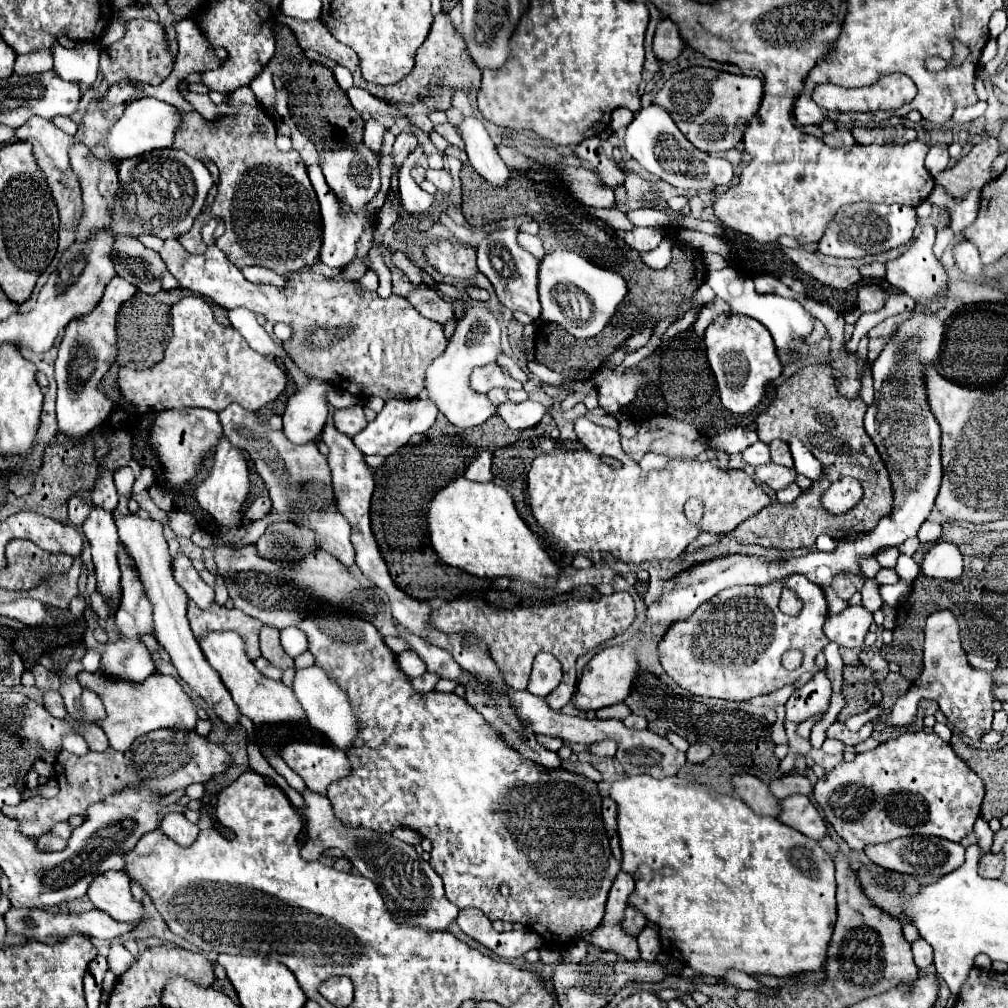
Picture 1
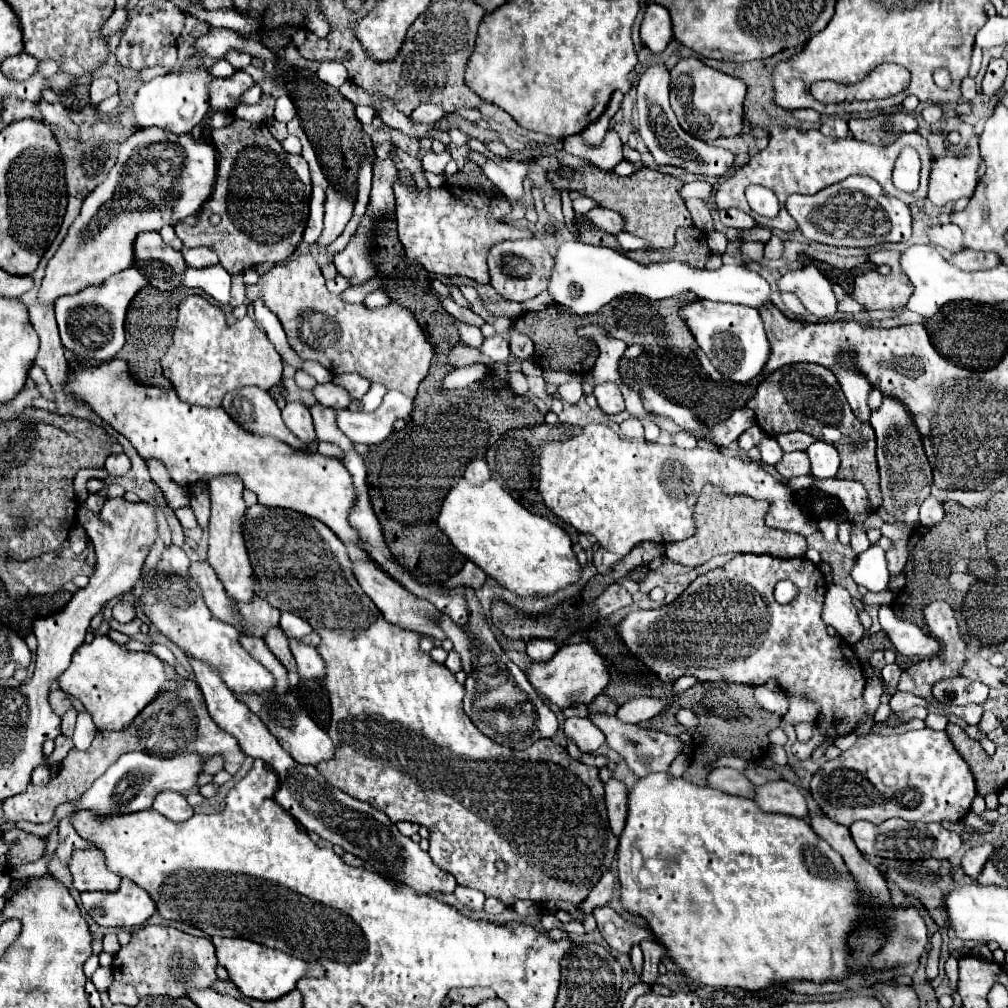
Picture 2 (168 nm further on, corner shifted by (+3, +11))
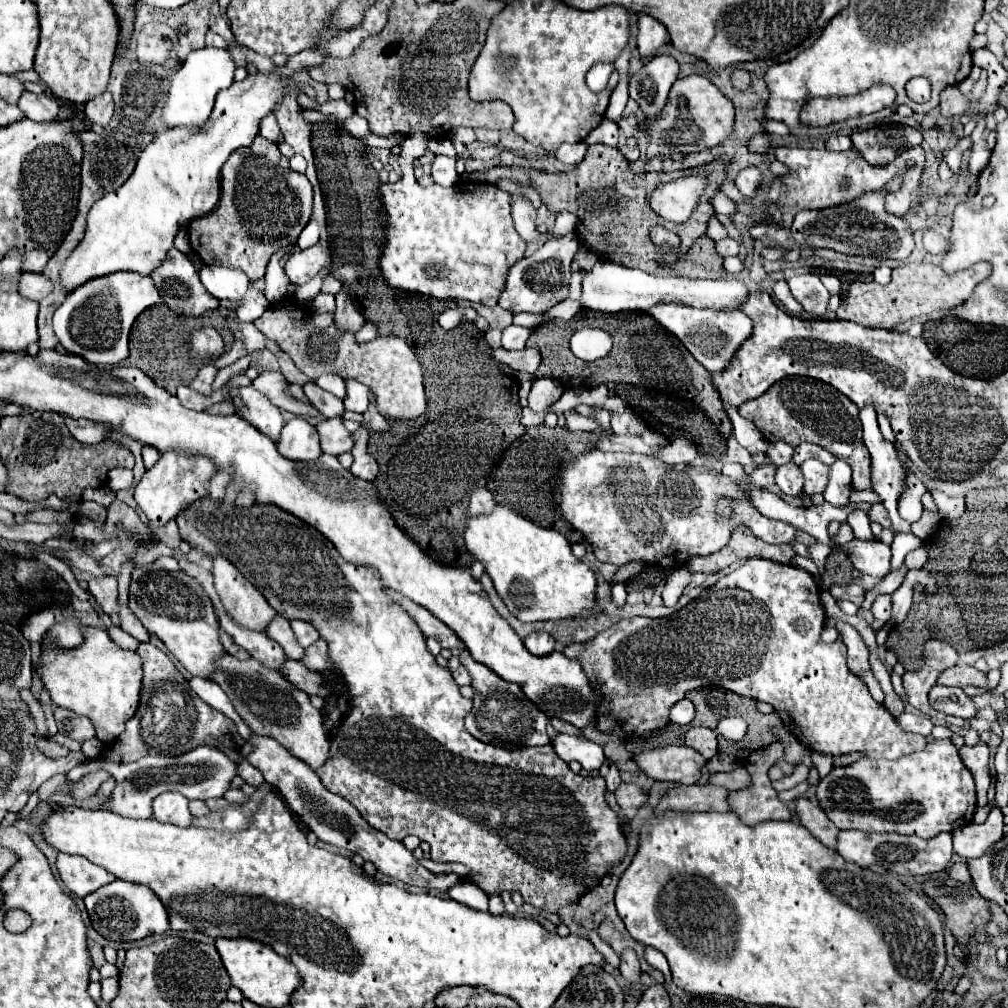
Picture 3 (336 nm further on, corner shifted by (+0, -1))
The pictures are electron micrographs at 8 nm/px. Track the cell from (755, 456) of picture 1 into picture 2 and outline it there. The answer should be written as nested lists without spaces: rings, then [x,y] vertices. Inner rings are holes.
[[[766,436],[766,438],[762,438],[762,442],[758,442],[758,450],[760,450],[760,456],[762,456],[762,460],[766,462],[766,464],[770,464],[770,466],[774,466],[780,458],[782,458],[782,448],[778,446],[778,442],[772,438],[772,436]]]

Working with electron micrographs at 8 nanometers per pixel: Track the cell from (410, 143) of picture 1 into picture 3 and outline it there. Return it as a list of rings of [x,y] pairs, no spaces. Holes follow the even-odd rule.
[[[341,290],[335,298],[337,298],[337,310],[335,310],[335,320],[333,320],[333,324],[335,324],[337,328],[349,330],[349,332],[353,332],[353,334],[355,334],[357,330],[361,330],[361,326],[363,326],[365,320],[363,320],[363,316],[357,312],[357,308],[355,308],[349,292]]]

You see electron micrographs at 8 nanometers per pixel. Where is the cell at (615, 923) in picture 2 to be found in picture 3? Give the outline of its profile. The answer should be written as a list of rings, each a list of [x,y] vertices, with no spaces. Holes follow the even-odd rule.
[[[625,950],[621,954],[621,966],[619,966],[619,972],[623,974],[625,980],[637,984],[639,982],[639,976],[641,976],[641,968],[639,968],[639,960],[635,956],[633,950]]]

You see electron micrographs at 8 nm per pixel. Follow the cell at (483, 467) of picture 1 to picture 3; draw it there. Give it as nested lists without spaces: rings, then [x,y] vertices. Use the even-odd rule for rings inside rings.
[[[479,488],[471,494],[471,502],[469,502],[469,514],[471,516],[481,516],[481,514],[491,514],[493,508],[497,506],[497,502],[493,500],[491,492],[487,488]]]

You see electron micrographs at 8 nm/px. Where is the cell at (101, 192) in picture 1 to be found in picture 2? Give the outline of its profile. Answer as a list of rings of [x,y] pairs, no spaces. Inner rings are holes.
[[[40,100],[40,102],[38,102],[38,108],[40,108],[40,112],[42,112],[46,124],[56,126],[56,128],[62,128],[72,140],[78,140],[78,138],[80,138],[78,126],[70,120],[66,108],[64,108],[60,102],[56,102],[56,104],[48,104],[46,100]]]

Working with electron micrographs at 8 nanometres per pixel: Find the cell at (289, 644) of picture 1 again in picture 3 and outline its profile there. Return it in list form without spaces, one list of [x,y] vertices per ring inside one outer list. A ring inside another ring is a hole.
[[[291,620],[291,628],[293,628],[293,632],[295,632],[297,642],[299,642],[303,648],[311,646],[311,644],[319,638],[317,628],[313,628],[313,626],[311,626],[309,622],[305,622],[305,620]]]

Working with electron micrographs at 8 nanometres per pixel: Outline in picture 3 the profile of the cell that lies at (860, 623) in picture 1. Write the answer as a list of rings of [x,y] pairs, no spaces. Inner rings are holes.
[[[837,620],[837,630],[839,630],[839,634],[841,634],[841,640],[843,640],[845,646],[847,646],[847,664],[849,664],[849,670],[865,682],[865,686],[869,688],[873,700],[879,702],[879,704],[883,704],[883,698],[885,698],[885,696],[883,696],[883,690],[881,690],[877,678],[875,678],[873,672],[871,672],[869,648],[867,648],[867,644],[863,642],[861,634],[859,634],[851,624],[847,624],[847,622],[843,622],[843,620]]]

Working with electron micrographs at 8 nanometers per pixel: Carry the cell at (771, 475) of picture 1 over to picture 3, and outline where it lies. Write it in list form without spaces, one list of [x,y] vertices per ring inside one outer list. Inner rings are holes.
[[[811,458],[801,464],[801,470],[805,476],[805,494],[821,494],[825,490],[825,482],[829,480],[829,466]]]

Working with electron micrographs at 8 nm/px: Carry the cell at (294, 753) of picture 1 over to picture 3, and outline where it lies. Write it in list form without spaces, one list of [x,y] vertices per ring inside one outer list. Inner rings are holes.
[[[225,654],[225,658],[221,658],[221,670],[217,670],[211,680],[215,680],[227,692],[233,706],[255,734],[275,738],[281,746],[293,752],[295,758],[307,762],[313,770],[317,770],[329,758],[329,740],[323,730],[319,710],[311,706],[309,696],[303,690],[297,690],[291,682],[285,682],[279,672],[265,668],[253,658],[241,662],[231,654]]]

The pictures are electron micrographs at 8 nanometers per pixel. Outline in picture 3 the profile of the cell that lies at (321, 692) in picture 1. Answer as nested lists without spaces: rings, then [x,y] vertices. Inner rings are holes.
[[[275,616],[275,618],[271,620],[271,624],[267,626],[267,636],[269,636],[271,640],[275,640],[277,644],[283,646],[287,658],[293,658],[293,660],[301,660],[301,658],[303,658],[305,650],[297,644],[297,640],[295,640],[295,636],[293,636],[293,630],[291,630],[291,626],[289,626],[289,620],[285,620],[285,618],[281,618],[281,616]]]

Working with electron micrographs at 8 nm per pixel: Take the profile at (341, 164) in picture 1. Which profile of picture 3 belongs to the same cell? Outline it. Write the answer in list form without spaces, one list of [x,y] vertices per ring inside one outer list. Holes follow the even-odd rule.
[[[315,244],[307,250],[295,252],[285,262],[285,274],[291,284],[305,284],[309,282],[323,266],[329,264],[329,250],[321,244]]]

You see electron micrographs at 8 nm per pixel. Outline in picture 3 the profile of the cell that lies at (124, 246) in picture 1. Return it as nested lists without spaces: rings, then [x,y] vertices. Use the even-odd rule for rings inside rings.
[[[173,248],[167,254],[167,260],[151,272],[155,286],[167,302],[167,306],[179,316],[201,316],[217,310],[219,302],[205,294],[205,288],[199,284],[199,274],[191,260]]]

